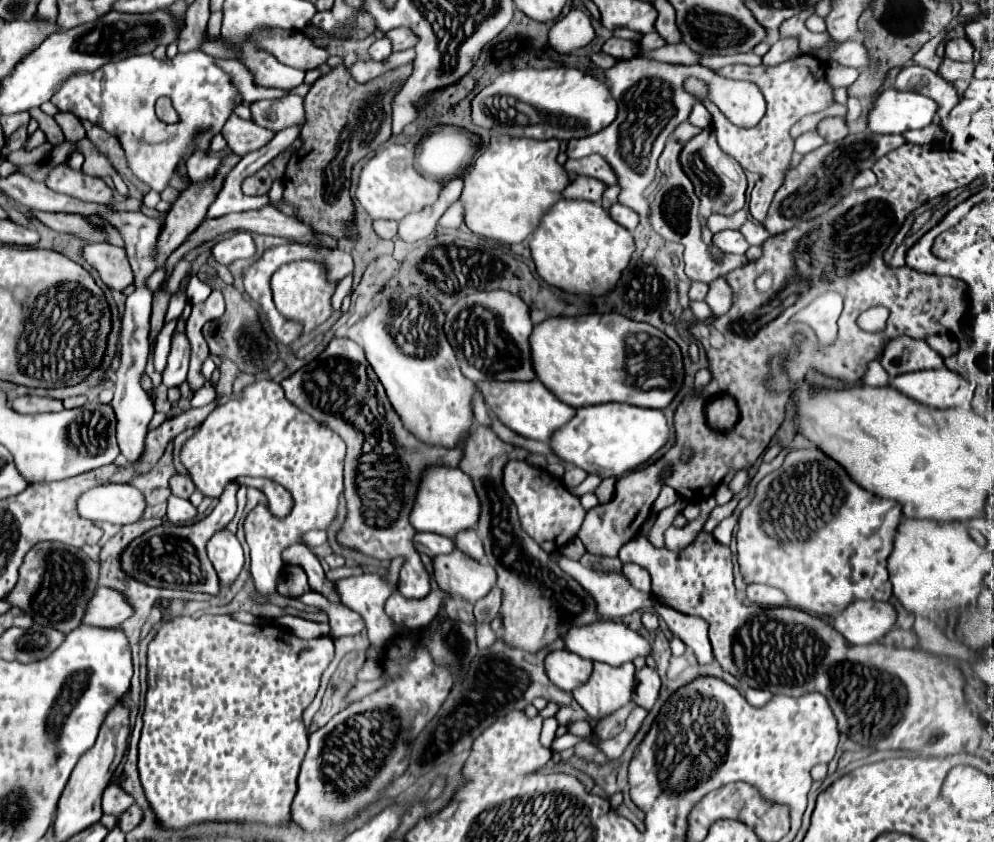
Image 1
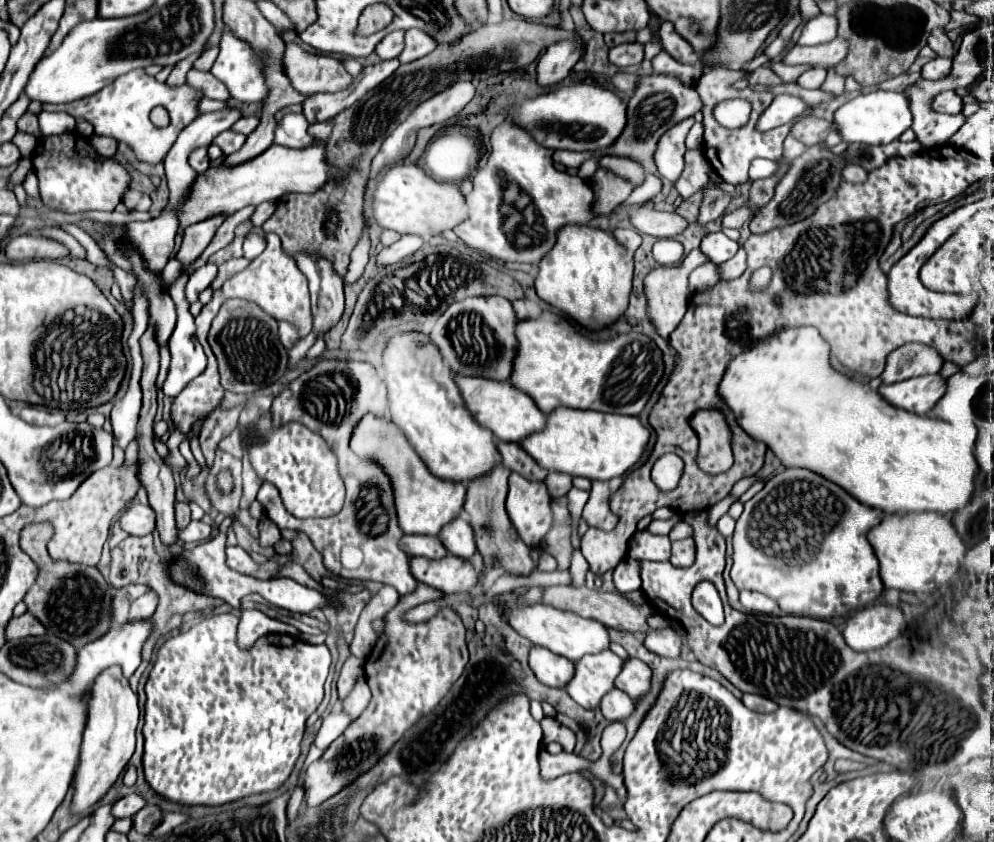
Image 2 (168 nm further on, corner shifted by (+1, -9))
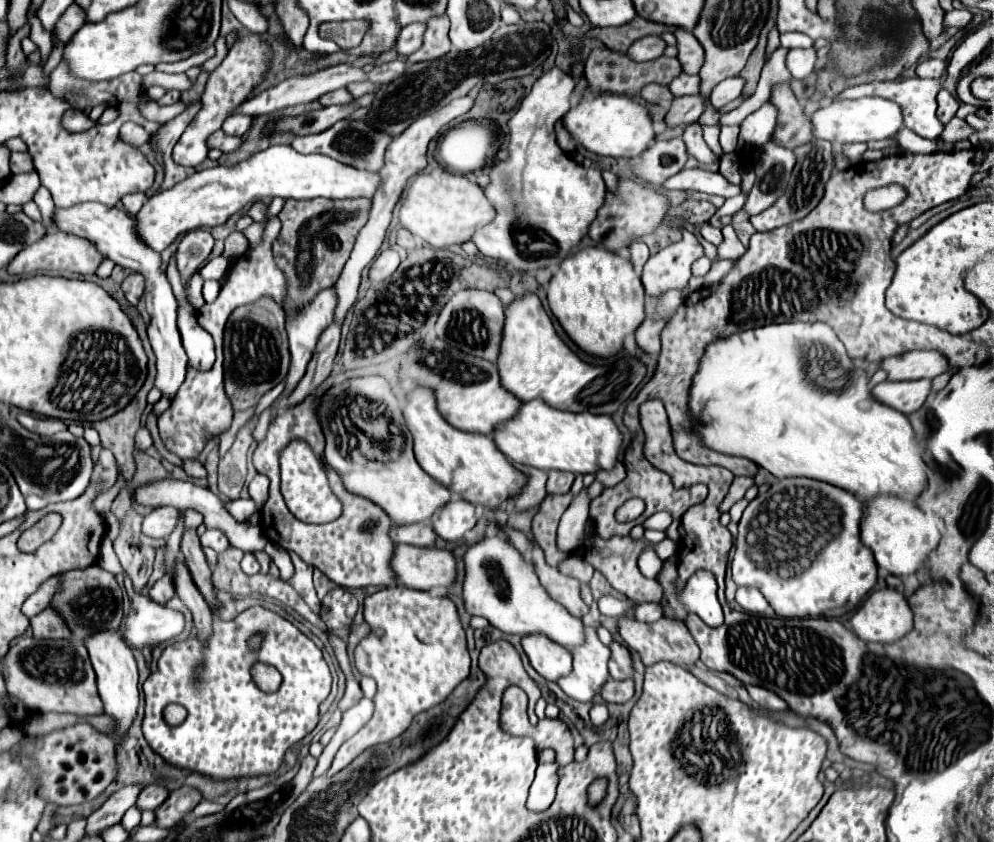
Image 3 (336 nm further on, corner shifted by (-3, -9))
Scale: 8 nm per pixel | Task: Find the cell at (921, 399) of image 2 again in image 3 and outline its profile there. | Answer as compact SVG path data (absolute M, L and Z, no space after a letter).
M930 379L898 381L898 383L882 381L872 389L872 395L880 403L884 403L904 415L910 415L916 409L920 409L924 405L926 397L930 395Z

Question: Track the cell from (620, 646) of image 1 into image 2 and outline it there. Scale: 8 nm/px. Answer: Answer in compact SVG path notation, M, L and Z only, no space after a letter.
M506 593L506 595L496 597L496 601L504 601L504 599L510 601L502 609L502 613L510 613L508 615L508 625L512 625L520 635L528 637L534 645L546 647L552 653L570 659L572 663L580 661L584 655L594 655L594 653L606 651L610 647L608 629L604 625L600 625L598 621L576 617L576 613L560 613L560 609L552 609L552 607L540 605L540 603L518 605L518 597L514 593Z

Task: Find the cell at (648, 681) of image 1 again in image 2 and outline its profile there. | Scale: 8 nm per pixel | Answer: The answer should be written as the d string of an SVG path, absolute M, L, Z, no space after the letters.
M628 659L620 675L616 677L616 687L624 691L632 701L638 701L650 691L650 677L652 671L646 663L642 663L640 659Z

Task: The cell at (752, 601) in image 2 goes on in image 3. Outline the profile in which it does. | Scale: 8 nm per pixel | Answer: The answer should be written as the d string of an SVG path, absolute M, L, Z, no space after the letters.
M738 587L736 603L748 613L764 613L770 607L758 589L748 589L748 587Z

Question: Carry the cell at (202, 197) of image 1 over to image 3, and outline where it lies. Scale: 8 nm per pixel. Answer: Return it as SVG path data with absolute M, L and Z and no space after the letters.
M344 87L344 89L338 89L338 91L326 93L326 95L320 97L318 101L326 107L326 105L342 105L342 103L350 103L350 101L354 101L354 97L352 97L352 93Z

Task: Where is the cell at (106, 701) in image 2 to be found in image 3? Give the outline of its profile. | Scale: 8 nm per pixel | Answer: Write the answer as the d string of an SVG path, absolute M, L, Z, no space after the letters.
M100 631L88 637L88 641L84 641L88 653L90 653L90 661L92 667L96 671L96 679L98 679L98 691L100 697L104 701L104 709L108 715L116 717L118 721L118 733L116 733L116 741L124 739L124 733L128 731L128 727L132 725L134 717L136 717L136 709L138 709L138 699L140 699L140 691L138 691L138 669L136 669L136 659L132 649L128 647L126 639L122 637L122 633L116 631Z

